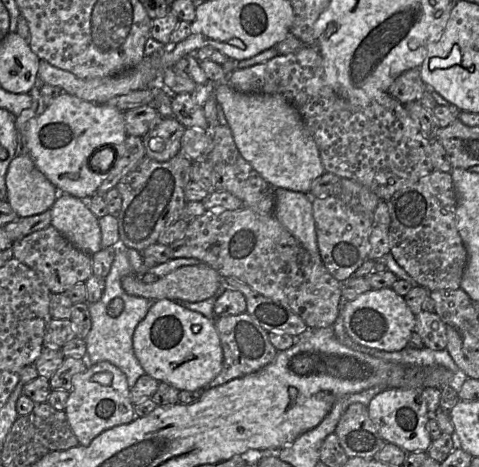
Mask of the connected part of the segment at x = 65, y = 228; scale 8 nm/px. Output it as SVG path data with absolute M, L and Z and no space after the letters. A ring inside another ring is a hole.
M68 194L59 195L51 208L51 217L51 226L82 252L92 256L103 249L99 218L91 212L84 200Z

